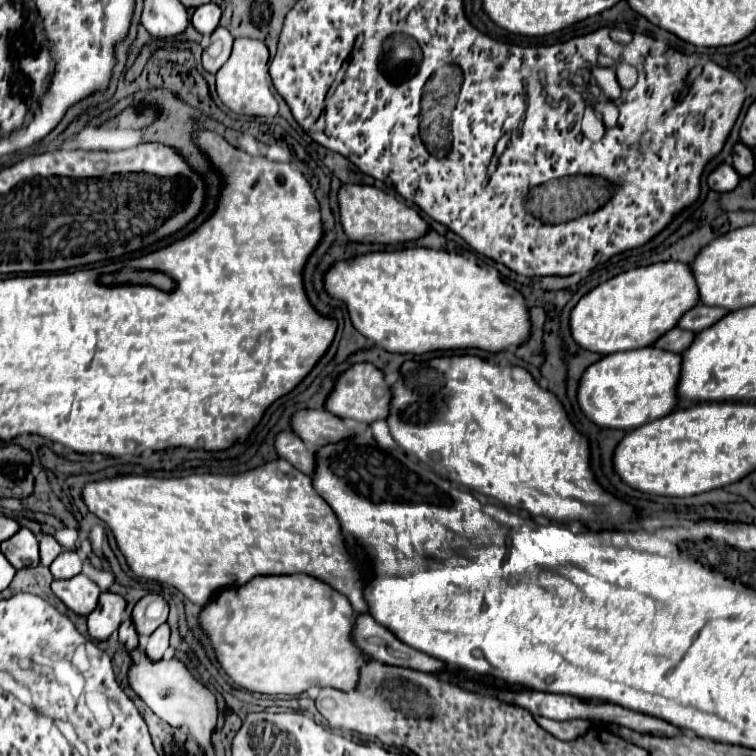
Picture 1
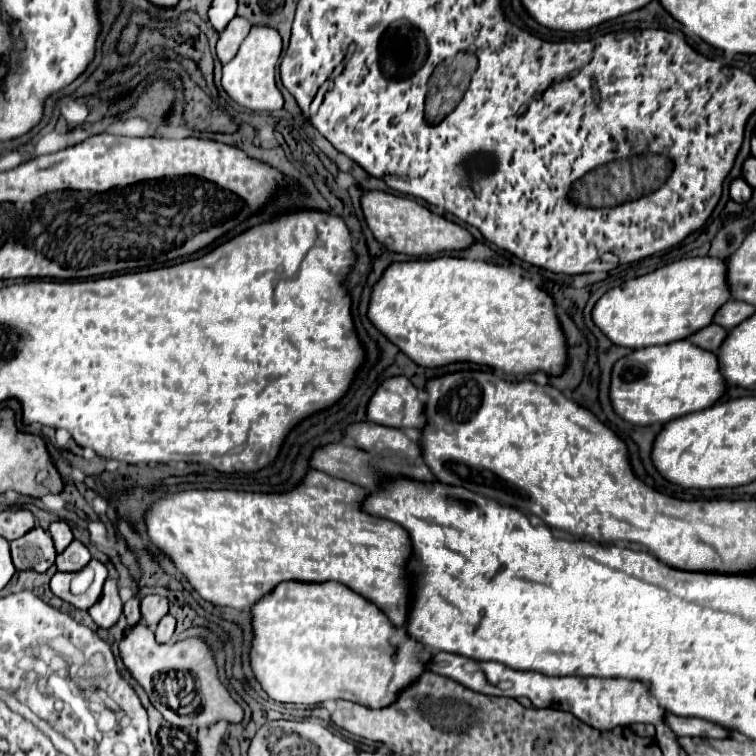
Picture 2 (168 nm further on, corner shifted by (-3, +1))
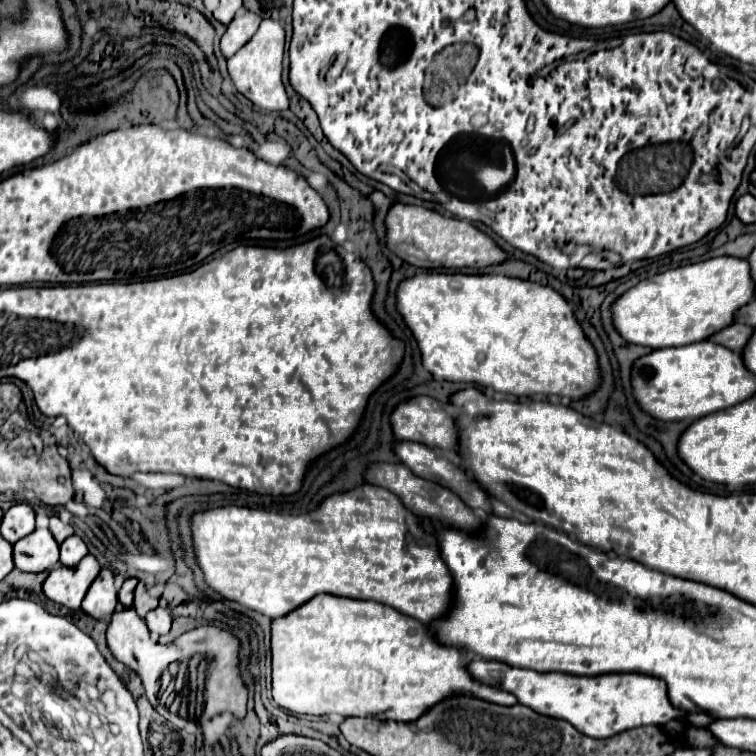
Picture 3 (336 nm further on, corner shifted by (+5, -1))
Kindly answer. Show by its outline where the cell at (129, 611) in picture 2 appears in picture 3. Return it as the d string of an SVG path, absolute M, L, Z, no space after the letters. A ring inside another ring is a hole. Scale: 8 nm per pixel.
M126 579L122 589L118 591L118 599L122 601L124 607L130 607L132 605L132 597L134 597L134 587L136 587L138 579Z

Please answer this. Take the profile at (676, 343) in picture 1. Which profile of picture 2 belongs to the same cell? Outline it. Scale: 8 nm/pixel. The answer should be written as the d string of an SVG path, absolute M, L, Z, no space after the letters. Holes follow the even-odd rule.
M708 325L708 327L692 333L688 337L688 341L694 343L696 347L700 347L700 349L706 349L706 351L712 351L714 353L714 351L718 351L720 343L724 341L726 333L728 331L724 331L720 325Z

